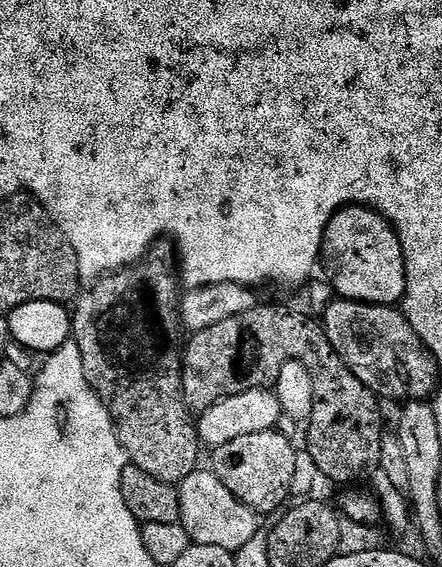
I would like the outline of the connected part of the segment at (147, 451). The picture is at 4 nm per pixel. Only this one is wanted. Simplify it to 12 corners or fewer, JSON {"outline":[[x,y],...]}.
{"outline":[[161,238],[81,291],[71,339],[131,467],[179,486],[182,284]]}

